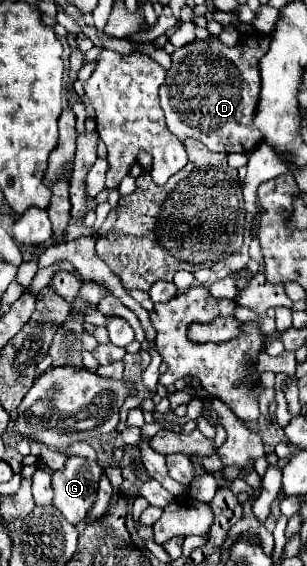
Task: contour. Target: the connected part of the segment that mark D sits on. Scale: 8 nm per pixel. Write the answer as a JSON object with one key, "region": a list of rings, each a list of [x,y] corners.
{"region":[[[246,34],[242,36],[242,40],[234,46],[234,48],[228,48],[224,46],[222,42],[190,42],[186,44],[184,48],[178,48],[174,54],[172,54],[172,66],[168,68],[166,72],[166,80],[164,84],[160,86],[160,104],[162,104],[162,110],[166,114],[166,126],[168,130],[172,130],[172,134],[176,134],[178,138],[198,138],[210,152],[224,152],[224,154],[232,154],[232,152],[250,152],[256,148],[256,144],[260,144],[262,136],[258,134],[258,128],[252,126],[252,114],[254,114],[254,108],[258,104],[258,90],[260,90],[260,76],[258,76],[258,60],[266,54],[268,50],[268,44],[270,38],[264,36],[264,34]]]}

